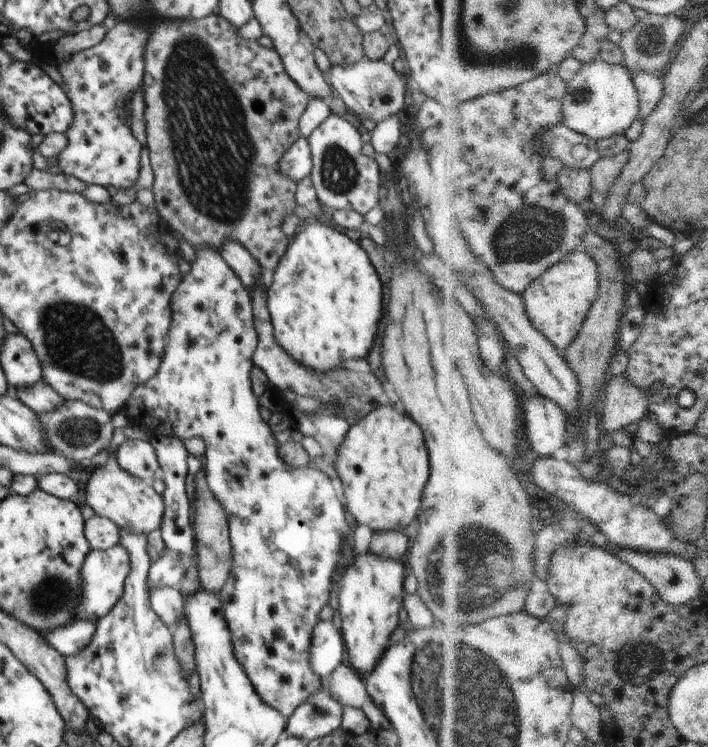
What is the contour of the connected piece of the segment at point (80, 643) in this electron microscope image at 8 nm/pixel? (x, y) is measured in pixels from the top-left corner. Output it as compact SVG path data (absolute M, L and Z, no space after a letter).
M72 621L60 628L40 632L40 636L50 644L56 652L64 656L76 656L76 652L82 652L90 642L96 632L95 622Z

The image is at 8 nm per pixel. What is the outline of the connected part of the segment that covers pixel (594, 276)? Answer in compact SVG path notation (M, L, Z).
M581 249L570 252L566 259L552 266L524 292L532 324L545 334L563 355L567 354L567 350L580 336L592 309L600 298L601 279L600 265L595 257Z

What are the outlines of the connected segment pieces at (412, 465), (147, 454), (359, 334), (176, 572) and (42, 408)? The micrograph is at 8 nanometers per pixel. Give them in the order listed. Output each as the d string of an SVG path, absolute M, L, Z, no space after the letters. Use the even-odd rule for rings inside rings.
M380 406L368 416L360 418L348 429L334 461L344 488L344 497L347 502L345 509L358 524L370 526L373 532L374 530L376 532L402 530L408 533L404 528L416 518L420 498L422 498L422 488L426 486L430 476L428 448L424 442L424 434L408 414L400 414L398 410L394 410L394 406Z
M128 439L120 444L114 455L118 464L126 472L147 482L153 480L159 467L156 451L152 448L151 441Z
M314 218L305 220L273 273L272 285L267 288L267 307L276 344L284 348L292 360L312 372L327 375L338 370L340 360L362 358L368 354L382 314L382 286L366 252L356 242Z
M168 551L165 556L152 561L147 576L148 588L160 588L160 586L180 587L186 574L186 565L183 556L177 552Z
M43 380L36 384L32 384L31 388L14 388L18 400L32 409L37 414L44 412L52 412L61 404L63 398L58 394L52 386L48 386Z

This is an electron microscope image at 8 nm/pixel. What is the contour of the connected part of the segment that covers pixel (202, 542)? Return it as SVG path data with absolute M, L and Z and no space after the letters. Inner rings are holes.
M201 468L193 480L191 522L194 530L195 554L197 556L198 578L204 590L219 592L232 572L232 544L230 544L229 526L222 506L210 492L206 480L206 470Z

